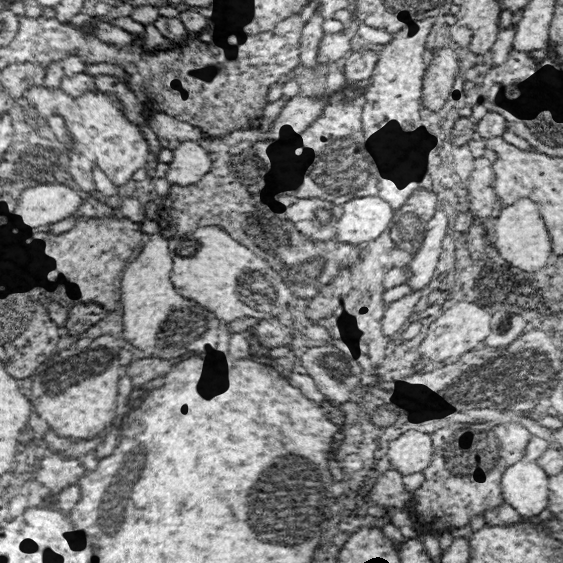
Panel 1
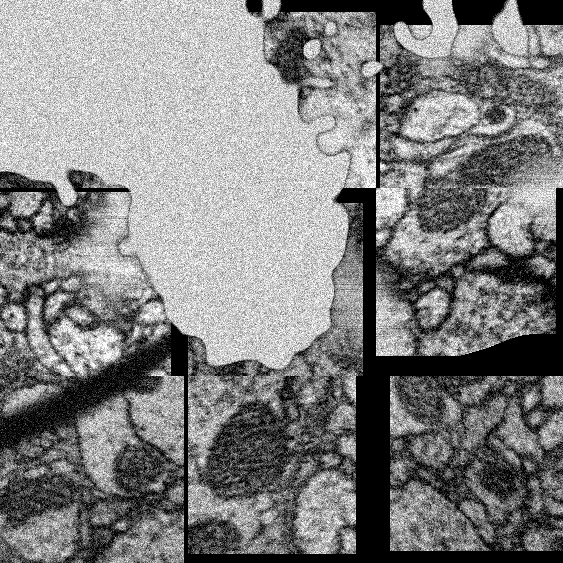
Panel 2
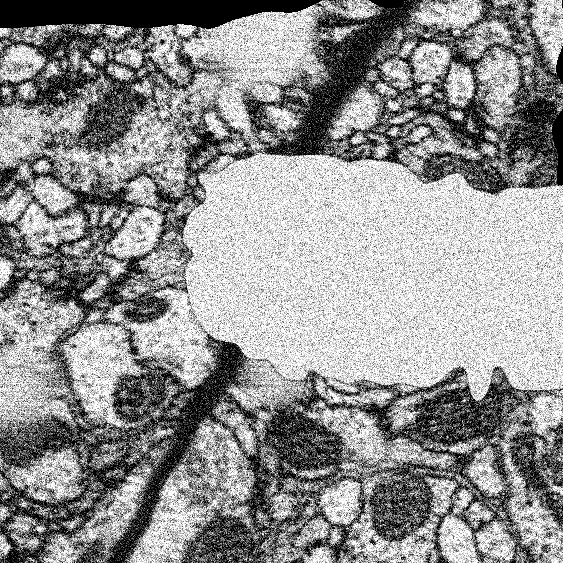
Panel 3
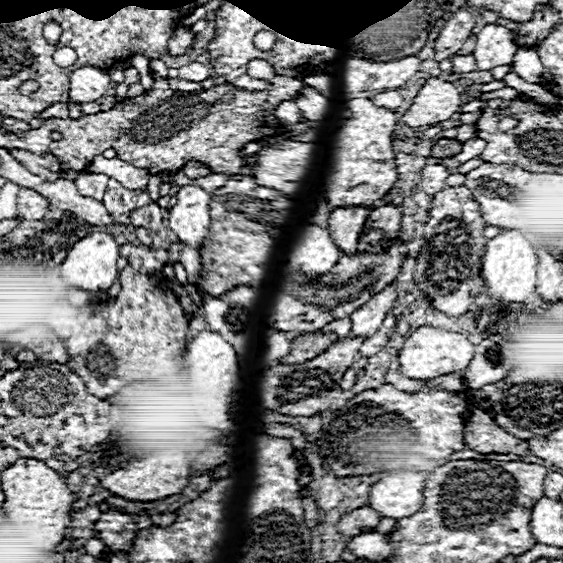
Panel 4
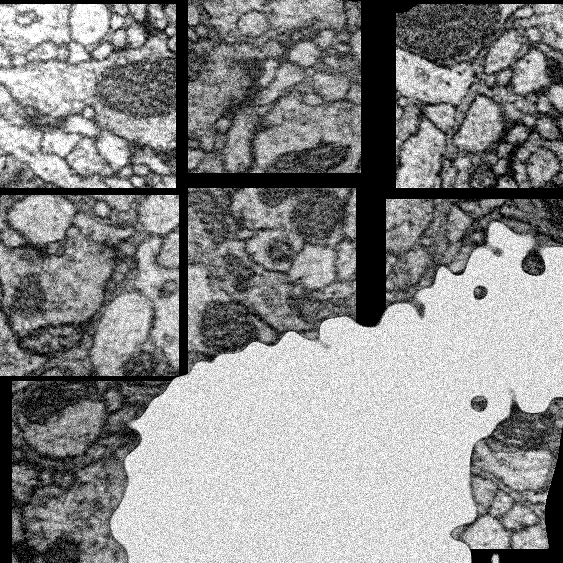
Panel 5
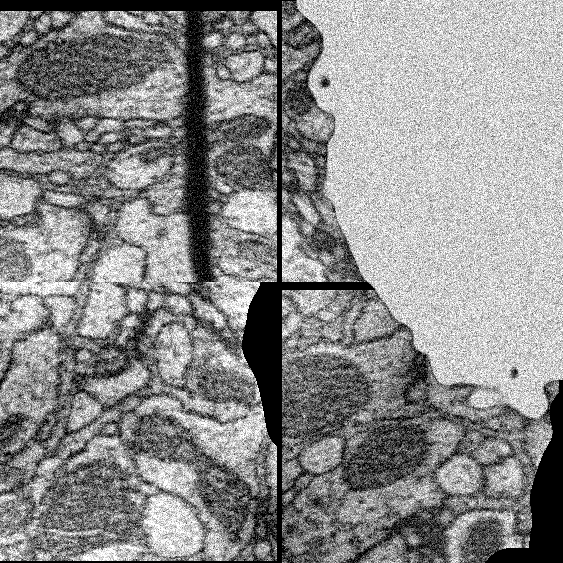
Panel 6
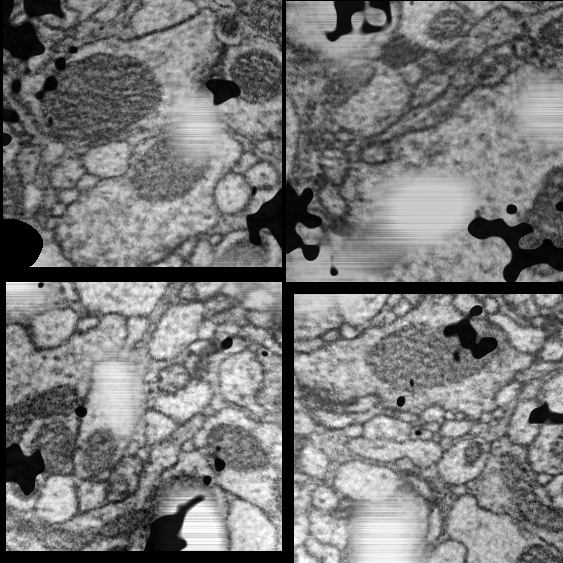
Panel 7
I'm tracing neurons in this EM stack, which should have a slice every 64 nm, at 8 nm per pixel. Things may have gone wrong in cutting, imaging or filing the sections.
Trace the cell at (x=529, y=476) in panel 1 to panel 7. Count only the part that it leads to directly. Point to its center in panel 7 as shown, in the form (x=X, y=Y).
(x=232, y=194)

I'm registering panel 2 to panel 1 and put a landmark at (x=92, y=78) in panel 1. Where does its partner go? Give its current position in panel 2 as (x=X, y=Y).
(x=72, y=286)

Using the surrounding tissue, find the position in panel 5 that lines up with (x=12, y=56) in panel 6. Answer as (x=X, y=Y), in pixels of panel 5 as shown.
(x=88, y=61)

